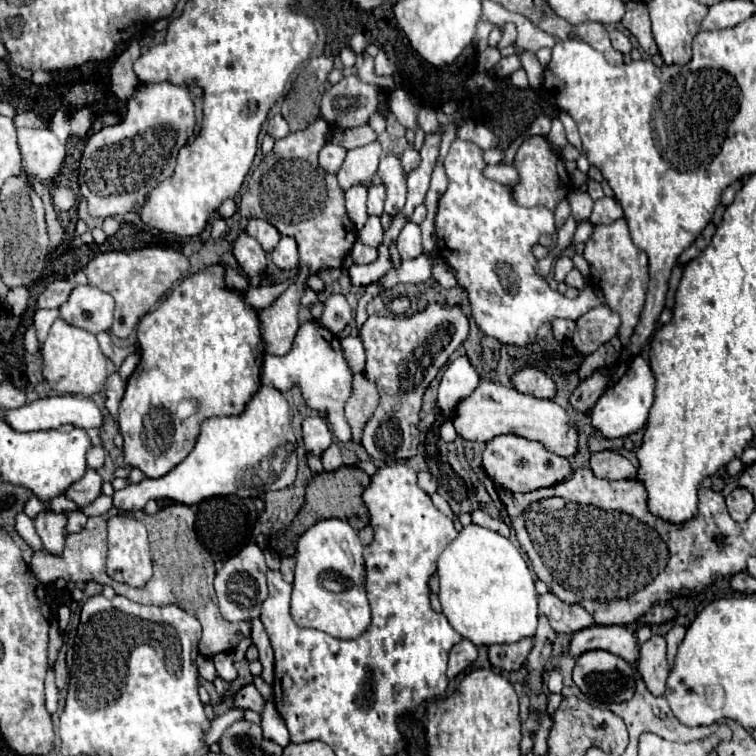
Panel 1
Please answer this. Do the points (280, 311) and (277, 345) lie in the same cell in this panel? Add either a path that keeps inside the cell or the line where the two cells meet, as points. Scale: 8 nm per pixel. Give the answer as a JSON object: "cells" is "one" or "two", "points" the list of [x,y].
{"cells":"one","points":[[274,340]]}

